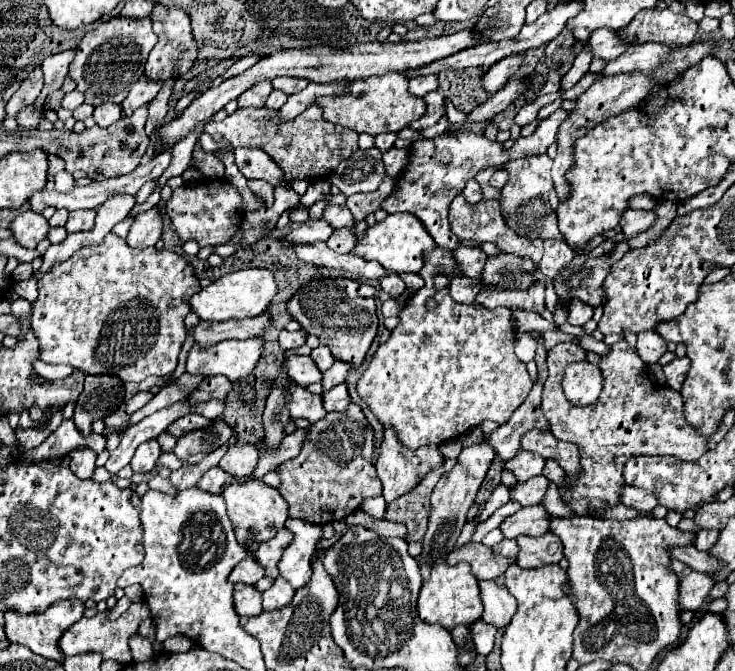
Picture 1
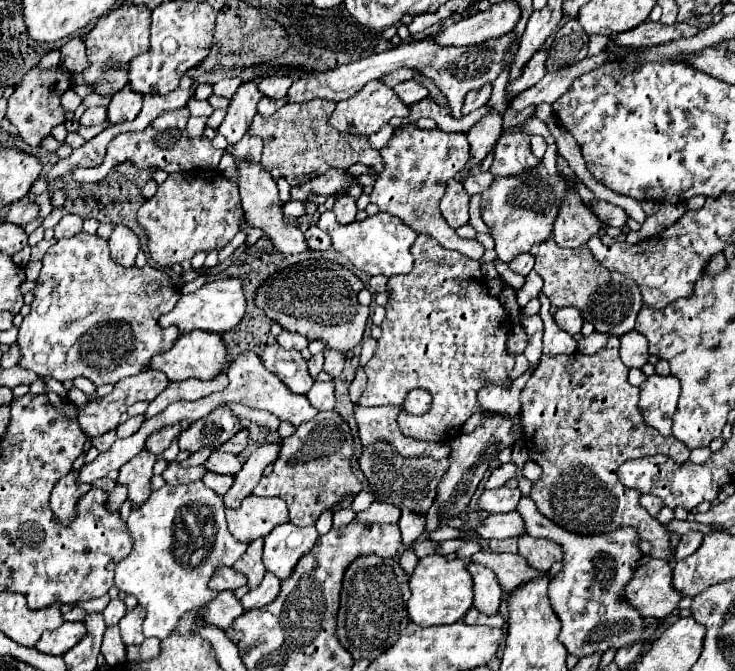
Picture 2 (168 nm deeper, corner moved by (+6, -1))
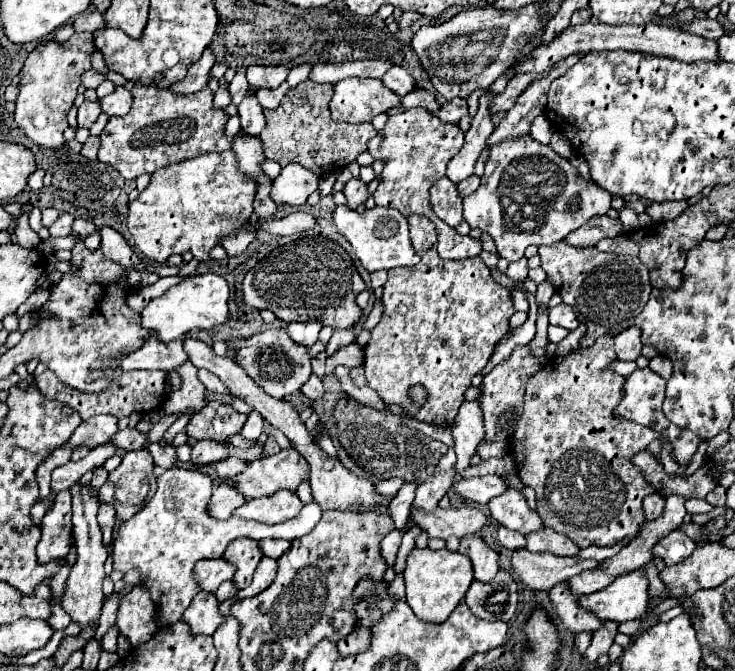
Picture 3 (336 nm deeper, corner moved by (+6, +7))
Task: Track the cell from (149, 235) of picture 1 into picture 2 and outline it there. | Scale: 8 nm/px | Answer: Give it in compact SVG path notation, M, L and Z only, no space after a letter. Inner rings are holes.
M116 225L108 239L108 247L110 247L110 255L116 261L116 265L132 267L138 251L140 251L140 241L134 235L134 231L130 231L128 227Z

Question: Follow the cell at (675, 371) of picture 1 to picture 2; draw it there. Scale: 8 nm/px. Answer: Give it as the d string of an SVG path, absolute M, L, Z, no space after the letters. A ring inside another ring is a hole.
M650 375L642 385L640 385L640 401L638 409L642 411L644 423L654 427L662 437L670 437L670 425L672 425L672 415L676 411L680 395L680 383L676 377L660 377L660 375Z

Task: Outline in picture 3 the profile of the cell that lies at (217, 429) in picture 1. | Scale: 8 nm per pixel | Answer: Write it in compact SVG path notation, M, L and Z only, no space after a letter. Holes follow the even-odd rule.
M210 401L202 411L192 415L186 427L186 435L196 441L200 439L226 441L228 437L240 433L244 421L246 415L236 413L230 405L224 405L220 401Z

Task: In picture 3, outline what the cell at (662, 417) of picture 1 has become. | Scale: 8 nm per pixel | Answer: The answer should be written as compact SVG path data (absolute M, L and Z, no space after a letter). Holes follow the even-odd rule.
M598 337L596 343L588 349L576 349L570 355L550 359L538 373L534 373L526 385L524 413L512 437L512 449L516 455L520 479L536 491L536 511L542 517L544 525L564 533L578 547L590 545L616 545L622 539L632 539L638 535L646 523L642 499L648 493L654 493L654 487L648 485L630 459L640 449L646 449L652 441L658 441L661 447L661 461L664 471L675 474L679 464L672 456L672 445L668 439L644 425L632 423L616 415L616 405L624 399L624 377L612 369L616 361L614 337Z

